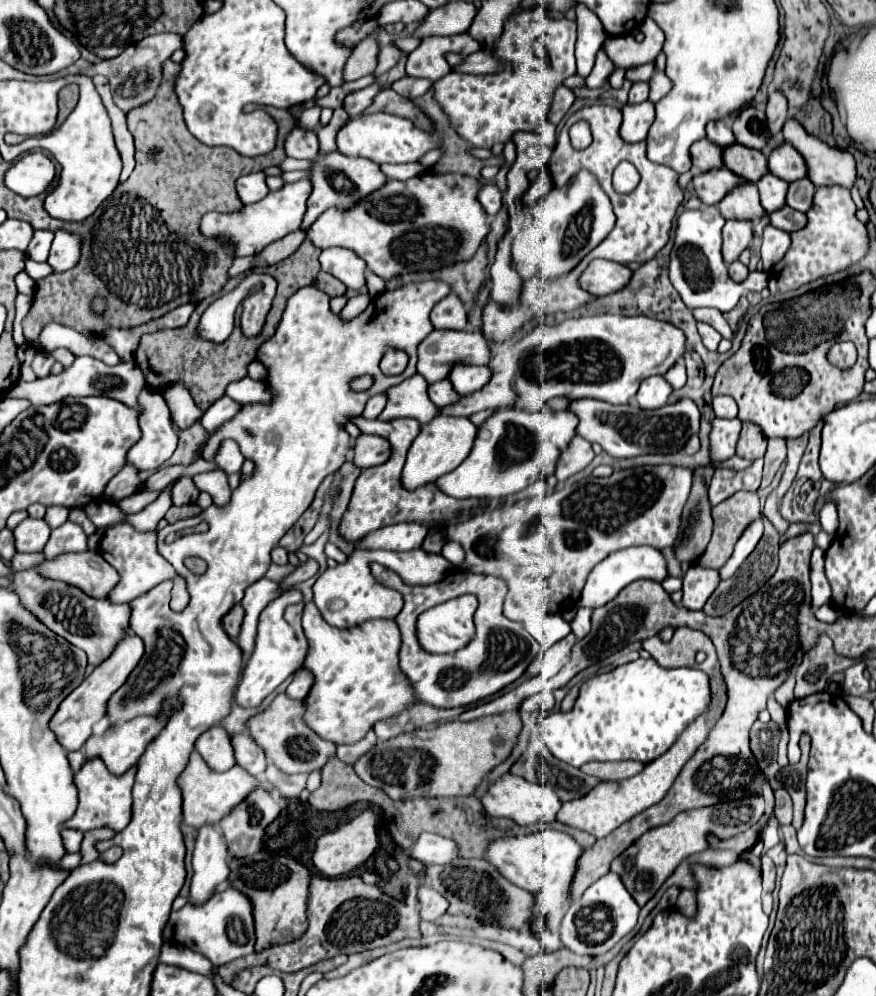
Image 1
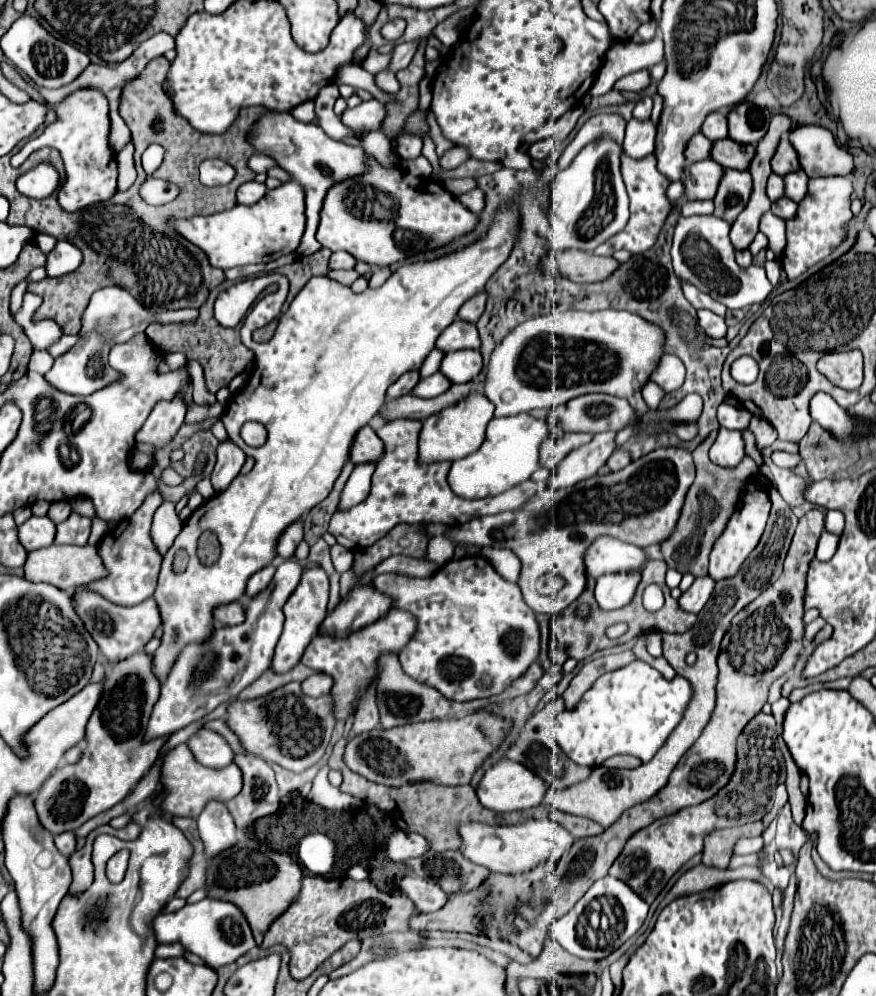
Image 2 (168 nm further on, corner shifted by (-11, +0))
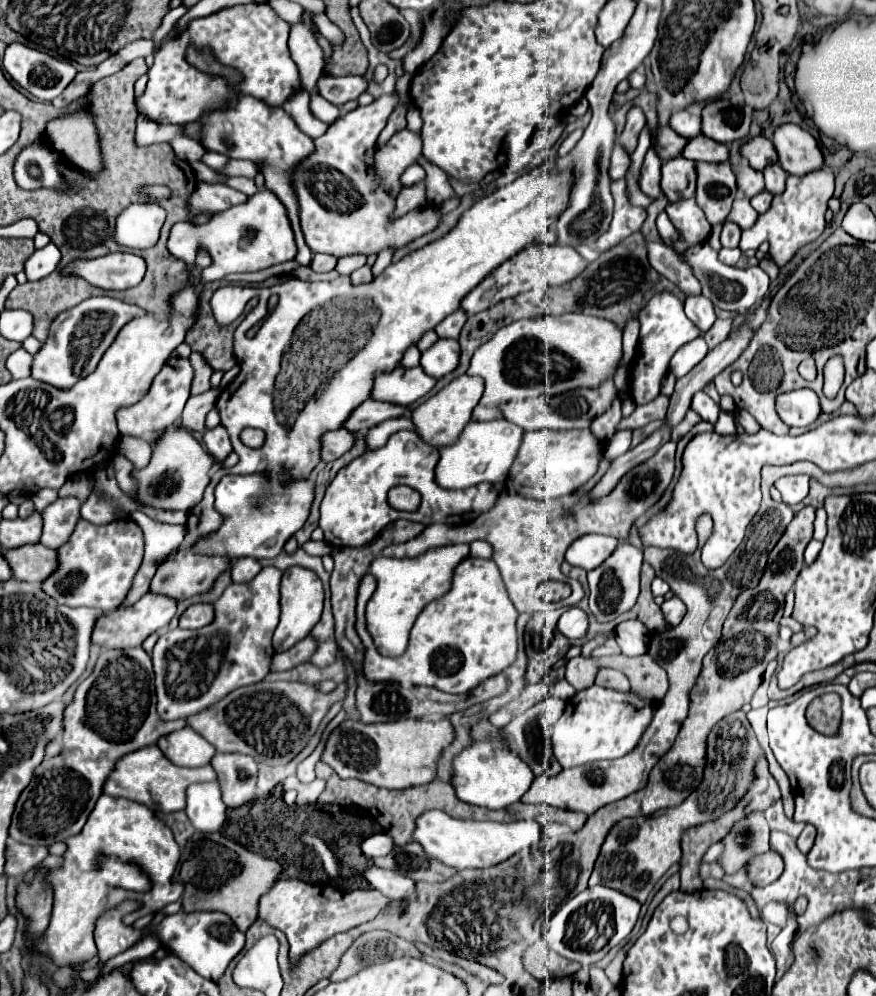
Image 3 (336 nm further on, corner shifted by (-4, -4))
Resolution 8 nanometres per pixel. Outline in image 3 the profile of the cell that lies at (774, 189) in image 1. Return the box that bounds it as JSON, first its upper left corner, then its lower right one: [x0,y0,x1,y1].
[736,165,764,195]

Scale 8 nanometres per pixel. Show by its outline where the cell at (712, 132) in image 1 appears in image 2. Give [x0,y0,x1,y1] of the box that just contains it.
[701,111,729,141]

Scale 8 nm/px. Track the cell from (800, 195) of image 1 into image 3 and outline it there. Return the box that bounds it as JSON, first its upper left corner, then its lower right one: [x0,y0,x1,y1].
[764,163,786,193]

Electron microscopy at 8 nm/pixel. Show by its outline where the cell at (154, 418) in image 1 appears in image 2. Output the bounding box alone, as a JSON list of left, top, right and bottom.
[135,399,187,451]

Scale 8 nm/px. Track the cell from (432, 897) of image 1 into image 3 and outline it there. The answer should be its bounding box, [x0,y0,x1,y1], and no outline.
[364,865,414,899]

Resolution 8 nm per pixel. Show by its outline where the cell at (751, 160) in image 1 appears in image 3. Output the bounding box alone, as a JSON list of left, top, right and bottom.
[682,135,728,163]

